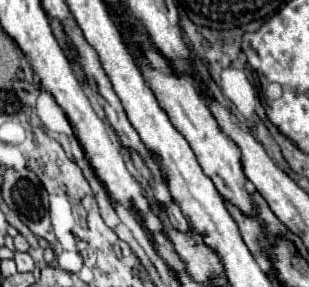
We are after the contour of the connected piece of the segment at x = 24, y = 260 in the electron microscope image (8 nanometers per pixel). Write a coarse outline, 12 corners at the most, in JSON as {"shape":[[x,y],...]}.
{"shape":[[14,251],[18,271],[32,271],[34,261],[28,253]]}

